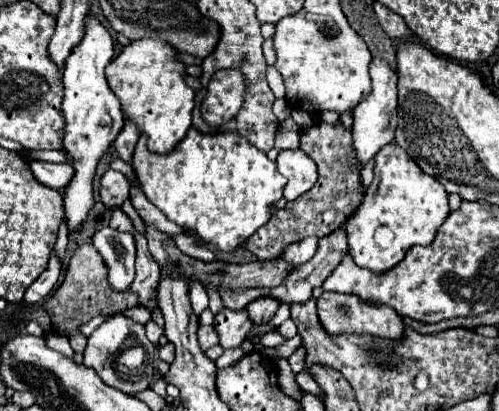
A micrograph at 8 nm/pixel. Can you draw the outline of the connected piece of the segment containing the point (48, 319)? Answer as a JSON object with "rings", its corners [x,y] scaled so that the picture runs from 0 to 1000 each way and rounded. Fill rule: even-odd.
{"rings":[[[184,594],[156,599],[132,652],[128,686],[112,701],[112,710],[92,735],[76,740],[76,749],[64,749],[64,774],[80,788],[80,798],[88,803],[92,818],[136,818],[140,808],[160,803],[164,788],[176,788],[196,764],[216,764],[216,759],[236,764],[236,759],[277,740],[265,706],[232,710],[220,701],[220,725],[216,725],[216,696],[208,691],[204,662],[192,647],[164,642],[164,637],[204,637],[204,623]]]}

